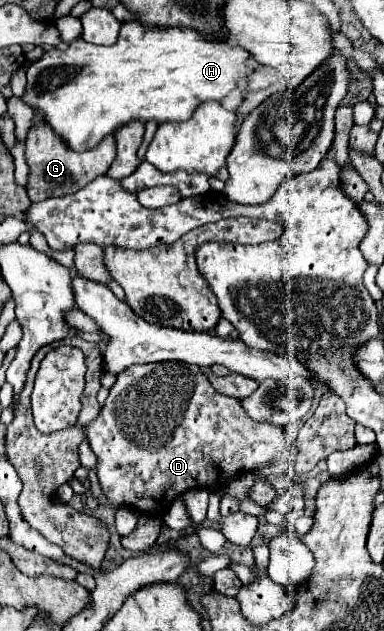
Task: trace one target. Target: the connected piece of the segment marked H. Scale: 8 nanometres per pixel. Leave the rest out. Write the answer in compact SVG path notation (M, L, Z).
M123 22L121 24L121 34L117 38L115 44L111 46L97 46L97 44L87 44L85 40L77 38L75 42L69 44L67 50L47 50L39 62L31 64L27 70L27 92L23 96L23 100L31 106L37 108L45 114L45 120L51 124L51 128L69 144L71 150L83 152L83 150L91 150L95 148L103 136L115 132L119 126L131 122L131 120L141 120L141 122L183 122L189 120L195 112L195 108L199 108L199 104L207 102L207 100L223 100L231 90L237 88L239 80L249 78L251 72L255 72L255 68L251 68L247 62L251 60L251 54L239 46L239 44L231 44L229 40L207 40L207 36L199 36L199 32L195 32L195 28L155 28L155 26L147 26L147 24L139 24L139 22Z

